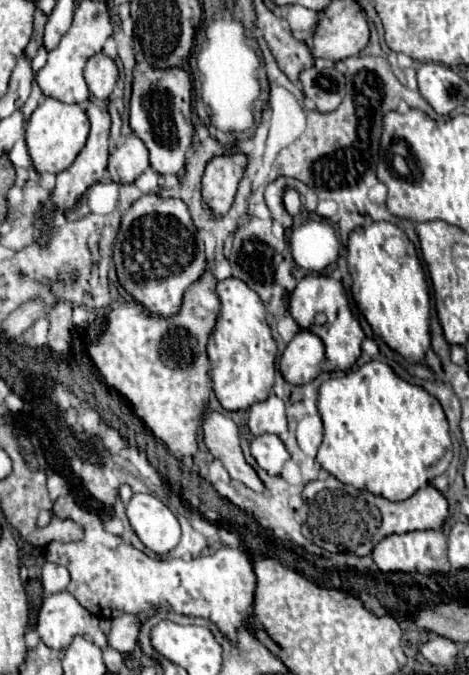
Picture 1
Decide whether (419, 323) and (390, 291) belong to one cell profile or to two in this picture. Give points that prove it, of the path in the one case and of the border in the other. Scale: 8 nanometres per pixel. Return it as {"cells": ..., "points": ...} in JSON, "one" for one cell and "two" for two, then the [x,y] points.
{"cells":"one","points":[[408,306]]}

